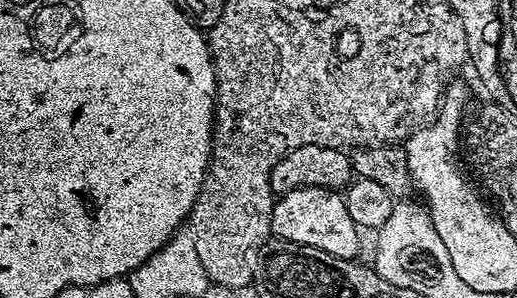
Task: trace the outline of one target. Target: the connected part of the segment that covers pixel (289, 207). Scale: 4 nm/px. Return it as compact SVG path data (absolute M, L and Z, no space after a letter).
M324 185L301 187L282 194L273 207L272 234L280 241L317 247L329 255L358 258L361 230L349 219L349 207L342 192L327 189Z

